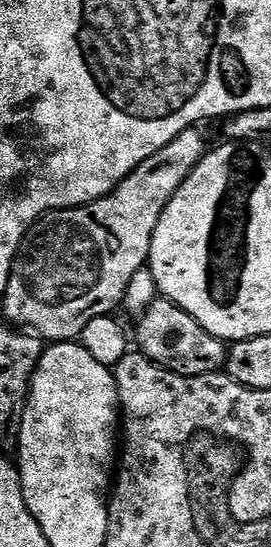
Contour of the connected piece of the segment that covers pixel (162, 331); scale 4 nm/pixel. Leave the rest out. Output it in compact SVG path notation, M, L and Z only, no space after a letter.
M158 298L145 312L140 313L137 324L137 344L140 355L154 360L159 366L169 368L184 376L202 376L219 372L227 364L226 341L215 338L191 314L187 314L175 302Z

